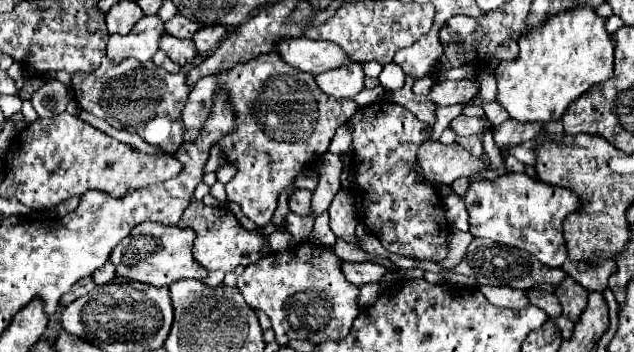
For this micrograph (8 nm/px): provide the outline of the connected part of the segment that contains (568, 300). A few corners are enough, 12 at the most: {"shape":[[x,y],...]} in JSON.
{"shape":[[571,277],[555,289],[563,315],[577,323],[589,293]]}

